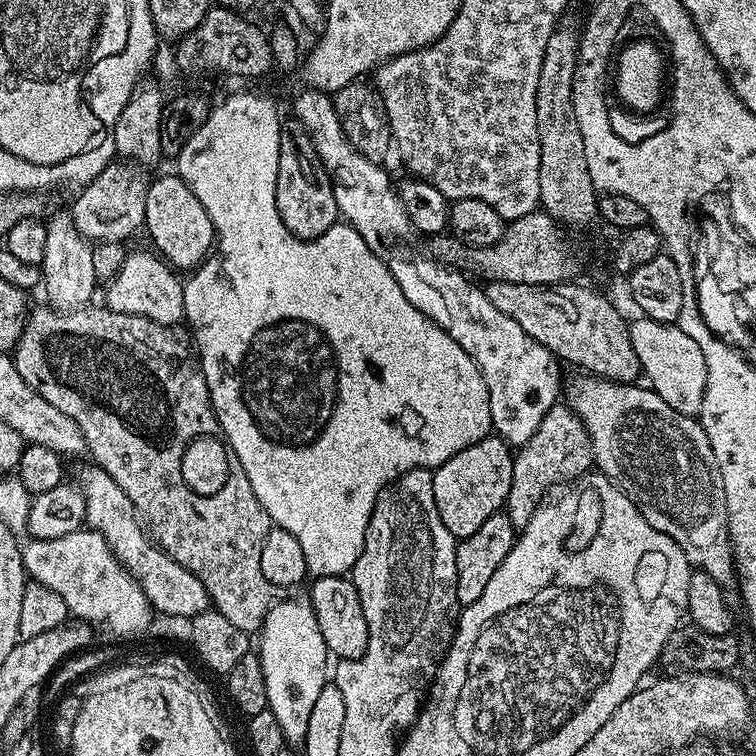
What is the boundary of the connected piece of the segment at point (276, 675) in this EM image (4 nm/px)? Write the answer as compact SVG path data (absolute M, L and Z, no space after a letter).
M284 600L272 605L261 626L258 639L258 655L262 662L262 678L266 678L268 709L282 726L285 745L303 745L310 713L326 682L324 667L330 661L326 642L322 642L322 630L318 630L318 618L314 618L311 604L296 600Z

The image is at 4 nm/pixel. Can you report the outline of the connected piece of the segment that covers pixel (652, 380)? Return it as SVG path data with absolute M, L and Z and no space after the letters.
M641 315L640 320L632 320L628 326L630 342L634 342L634 354L640 359L640 370L653 392L687 416L696 416L702 406L706 390L706 358L702 358L702 349L690 334L682 334L676 324L667 324Z

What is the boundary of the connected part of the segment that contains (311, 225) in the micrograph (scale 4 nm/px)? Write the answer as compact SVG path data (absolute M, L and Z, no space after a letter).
M294 118L285 119L280 126L276 205L286 230L303 240L326 234L326 230L341 219L338 202L334 202L332 183L318 158L318 150L314 150L310 134Z

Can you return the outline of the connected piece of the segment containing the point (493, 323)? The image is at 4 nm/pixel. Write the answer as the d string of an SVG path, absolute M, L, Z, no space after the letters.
M400 248L394 249L386 256L386 267L390 274L394 274L394 282L402 286L402 294L406 294L410 304L422 310L422 314L426 314L426 318L430 318L442 330L446 330L446 334L450 334L450 338L454 338L454 342L458 342L458 346L462 346L462 350L466 350L466 354L470 354L470 358L478 366L486 382L486 390L490 394L490 418L495 435L505 440L509 446L530 442L534 430L538 430L542 418L546 418L550 406L558 402L562 392L561 365L557 357L553 356L550 350L546 350L546 346L530 338L530 334L526 334L526 330L522 330L522 326L518 326L514 318L506 318L506 314L502 314L502 310L498 310L494 302L490 302L487 291L471 284L476 282L469 279L465 273L424 254L412 260L411 254L403 252Z

